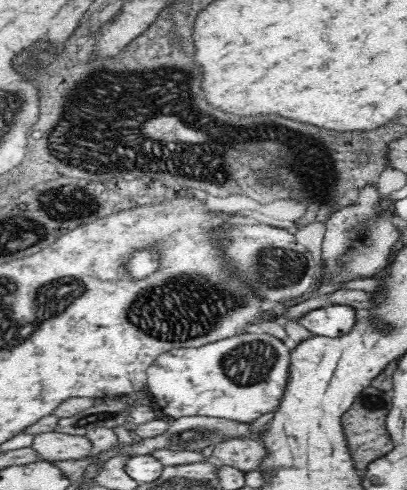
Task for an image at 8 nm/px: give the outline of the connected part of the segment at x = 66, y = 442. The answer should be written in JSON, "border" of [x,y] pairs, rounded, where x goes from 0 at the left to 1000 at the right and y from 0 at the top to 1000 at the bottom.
{"border":[[[143,882],[91,884],[81,896],[81,920],[120,939],[187,939],[229,927],[229,904],[214,890]]]}

